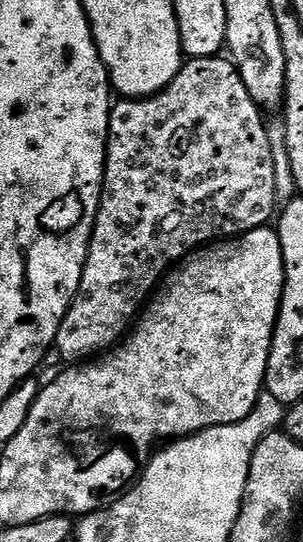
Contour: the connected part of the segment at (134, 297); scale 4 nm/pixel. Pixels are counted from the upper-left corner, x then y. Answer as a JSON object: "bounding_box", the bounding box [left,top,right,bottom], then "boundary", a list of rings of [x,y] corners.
{"bounding_box":[54,56,278,364],"boundary":[[[224,56],[188,58],[181,66],[178,76],[174,76],[174,80],[170,80],[170,84],[166,84],[164,90],[159,90],[157,94],[152,94],[148,98],[124,98],[113,105],[112,115],[108,121],[108,158],[104,162],[104,187],[100,193],[100,207],[96,213],[92,239],[88,245],[88,259],[82,272],[80,291],[72,301],[68,315],[58,328],[54,347],[65,363],[79,364],[115,347],[129,333],[134,319],[145,309],[150,295],[161,285],[165,275],[173,269],[174,264],[179,263],[192,251],[199,250],[217,240],[235,238],[238,234],[257,230],[259,226],[267,226],[273,221],[278,210],[276,169],[272,151],[273,135],[268,134],[268,126],[260,114],[263,114],[262,107],[250,96],[235,62]]]}

